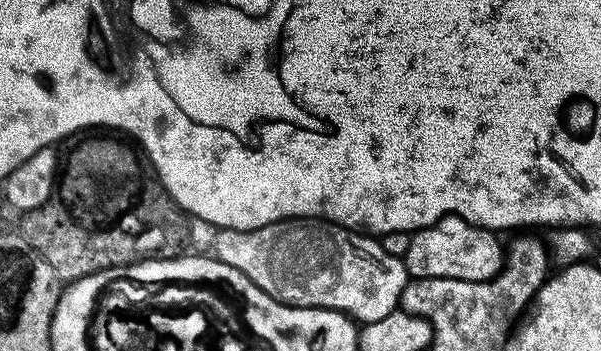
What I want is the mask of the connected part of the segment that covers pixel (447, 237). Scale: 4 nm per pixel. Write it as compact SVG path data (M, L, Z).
M457 219L450 229L430 227L416 230L408 238L409 246L403 252L405 269L410 278L434 277L437 283L488 283L501 272L503 245L488 229L478 229Z

